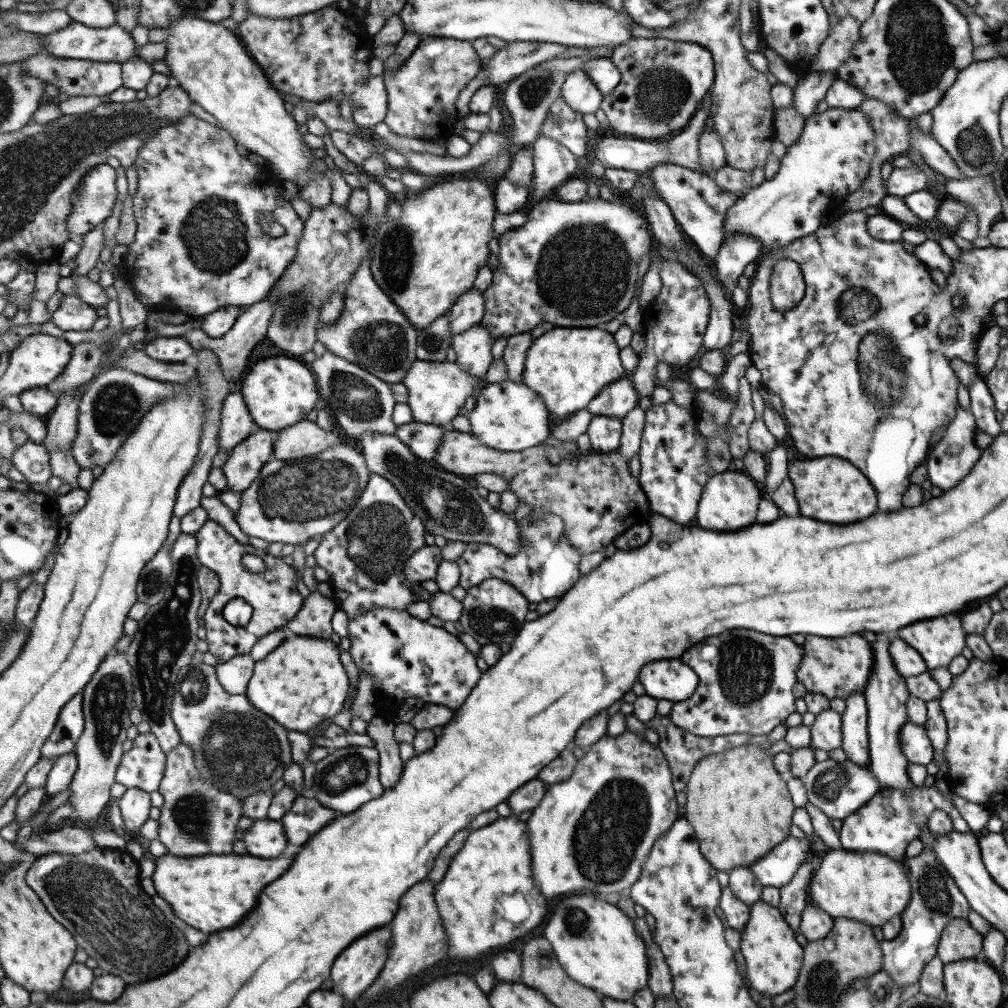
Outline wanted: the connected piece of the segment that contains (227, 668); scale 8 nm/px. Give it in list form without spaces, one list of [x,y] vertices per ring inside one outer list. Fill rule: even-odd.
[[[251,654],[236,656],[225,664],[217,664],[218,679],[227,692],[245,695],[254,670],[256,661]]]

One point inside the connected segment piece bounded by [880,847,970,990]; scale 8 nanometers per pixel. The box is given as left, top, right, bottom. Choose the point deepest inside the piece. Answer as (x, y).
(935, 899)

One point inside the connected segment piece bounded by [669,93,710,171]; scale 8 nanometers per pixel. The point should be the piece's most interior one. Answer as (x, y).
(684, 147)

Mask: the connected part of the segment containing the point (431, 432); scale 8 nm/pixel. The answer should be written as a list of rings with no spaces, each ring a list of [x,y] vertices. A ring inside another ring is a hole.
[[[413,422],[398,426],[395,436],[399,437],[411,452],[428,462],[436,463],[436,458],[447,430],[453,430],[450,426],[437,426],[435,424],[423,424]]]

